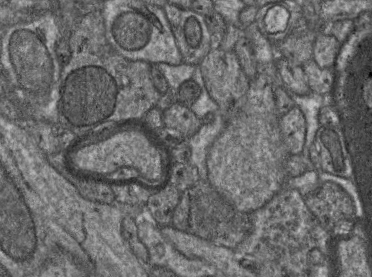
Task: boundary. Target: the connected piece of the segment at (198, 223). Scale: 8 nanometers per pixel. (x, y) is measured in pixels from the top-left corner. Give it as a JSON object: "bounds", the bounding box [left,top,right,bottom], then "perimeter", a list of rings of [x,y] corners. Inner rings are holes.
{"bounds":[171,179,251,249],"perimeter":[[[200,179],[195,185],[181,193],[174,209],[171,225],[211,243],[235,249],[251,232],[250,216],[237,211],[208,182]]]}

